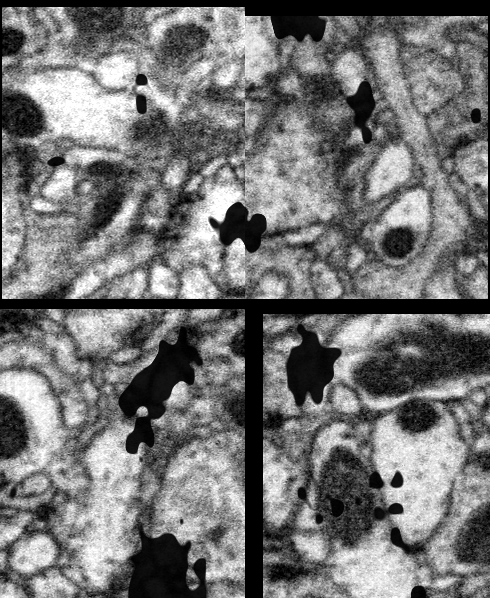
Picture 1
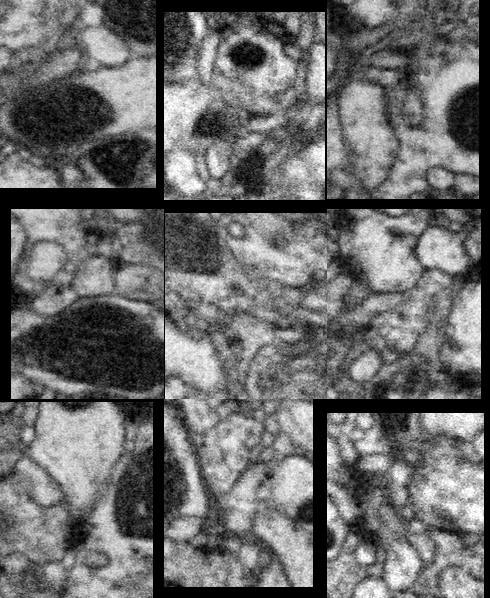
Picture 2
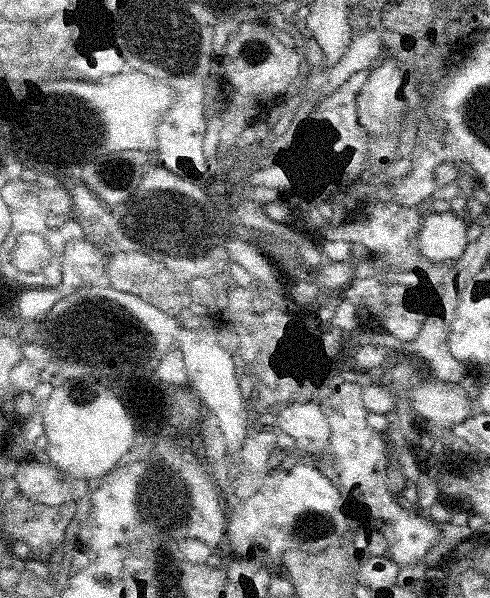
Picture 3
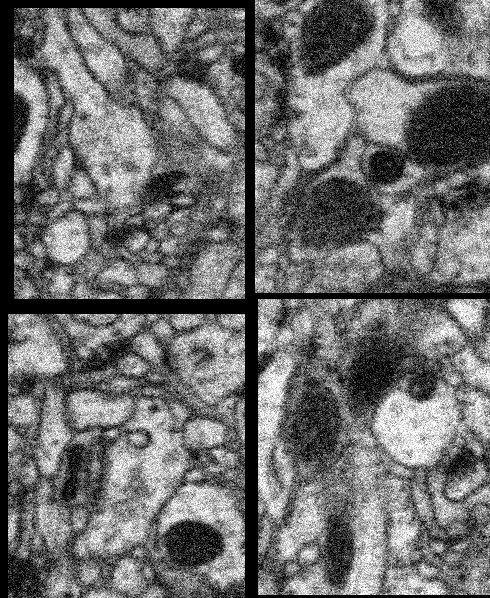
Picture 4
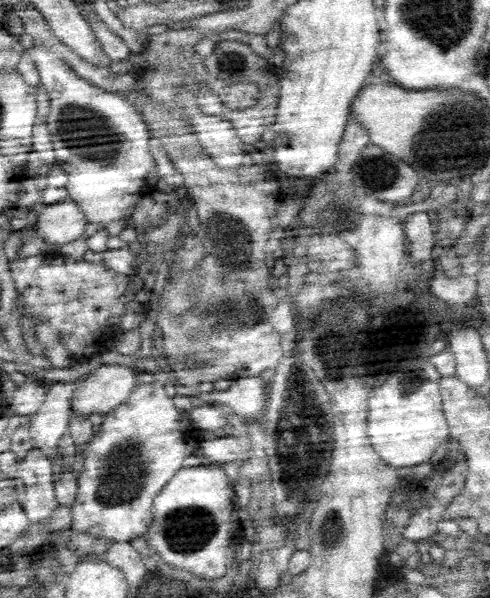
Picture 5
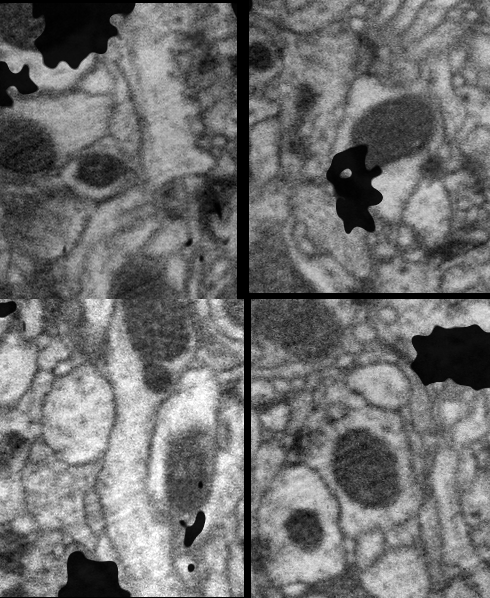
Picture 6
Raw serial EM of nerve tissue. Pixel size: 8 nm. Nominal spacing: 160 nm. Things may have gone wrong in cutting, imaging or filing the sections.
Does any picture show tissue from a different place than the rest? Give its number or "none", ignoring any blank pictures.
none

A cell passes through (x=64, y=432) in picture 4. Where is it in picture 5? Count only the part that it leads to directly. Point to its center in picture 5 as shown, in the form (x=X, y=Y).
(x=47, y=426)

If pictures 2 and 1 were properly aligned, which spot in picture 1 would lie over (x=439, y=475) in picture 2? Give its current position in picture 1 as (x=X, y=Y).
(x=285, y=178)

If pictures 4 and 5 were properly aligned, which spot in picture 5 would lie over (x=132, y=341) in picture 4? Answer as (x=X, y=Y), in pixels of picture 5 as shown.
(x=124, y=327)

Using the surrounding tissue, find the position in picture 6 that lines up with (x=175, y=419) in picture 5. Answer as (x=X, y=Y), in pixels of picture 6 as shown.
(x=320, y=419)

